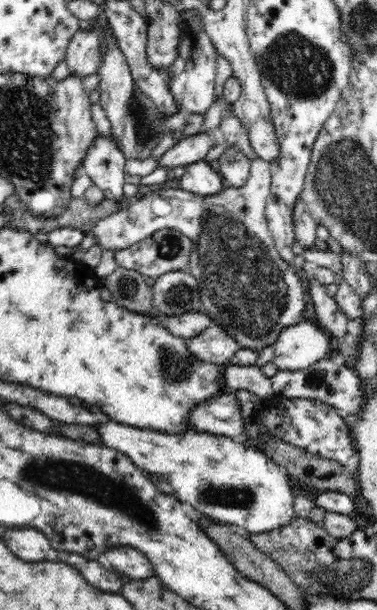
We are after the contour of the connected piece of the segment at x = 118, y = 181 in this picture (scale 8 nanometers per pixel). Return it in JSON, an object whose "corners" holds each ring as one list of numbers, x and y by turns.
{"corners":[[98,134,93,145,89,147,83,156,81,173,86,174,93,182,93,185,103,191,105,198,120,200,124,196,125,172,123,172,123,166,125,161,126,157,117,149,110,136]]}

